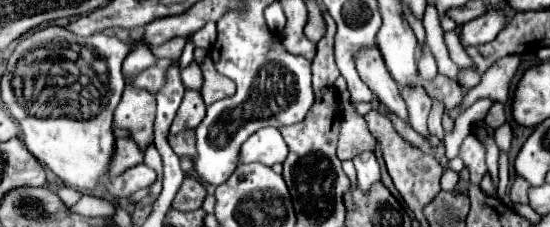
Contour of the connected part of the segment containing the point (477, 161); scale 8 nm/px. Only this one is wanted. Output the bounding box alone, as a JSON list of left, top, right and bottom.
[460,134,486,184]

